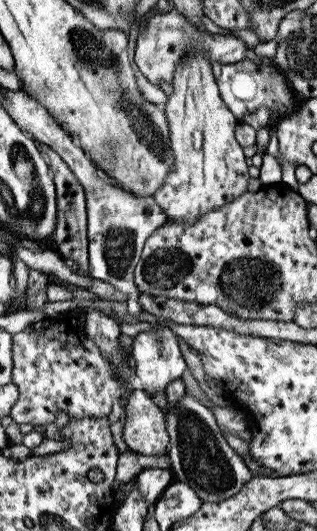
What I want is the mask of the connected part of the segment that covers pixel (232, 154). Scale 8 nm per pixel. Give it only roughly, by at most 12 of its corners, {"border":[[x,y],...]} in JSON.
{"border":[[210,53],[178,61],[162,111],[172,169],[152,197],[194,223],[242,197],[240,121]]}

